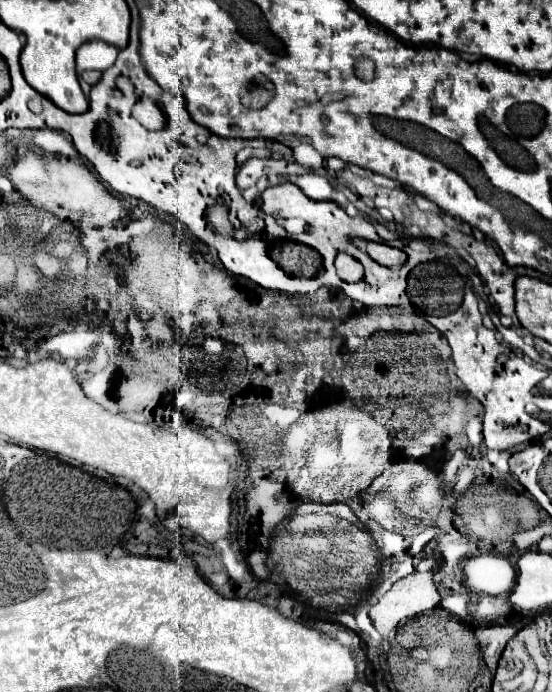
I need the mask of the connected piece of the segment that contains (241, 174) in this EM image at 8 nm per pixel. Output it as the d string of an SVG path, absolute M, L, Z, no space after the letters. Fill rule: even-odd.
M249 158L237 172L237 186L245 190L261 176L269 176L269 158Z

